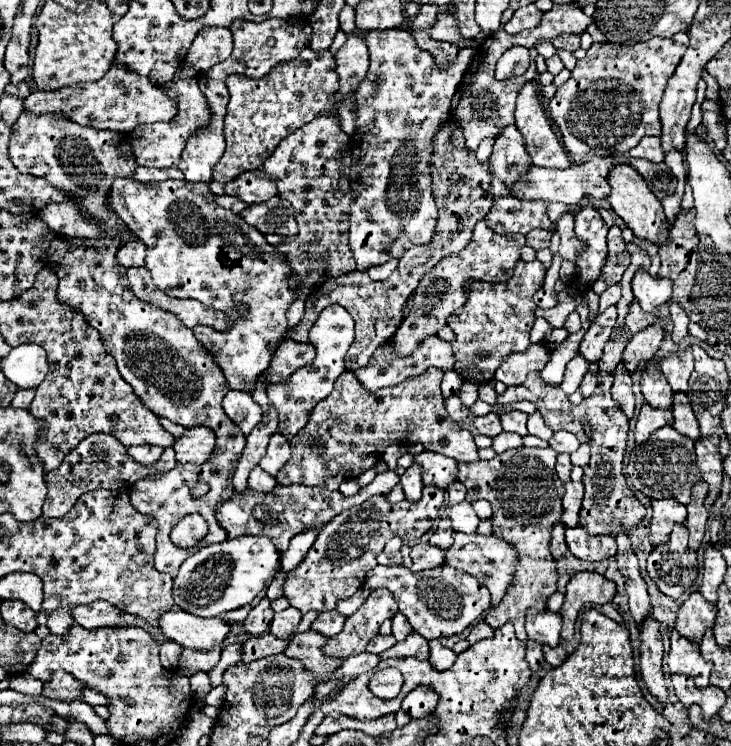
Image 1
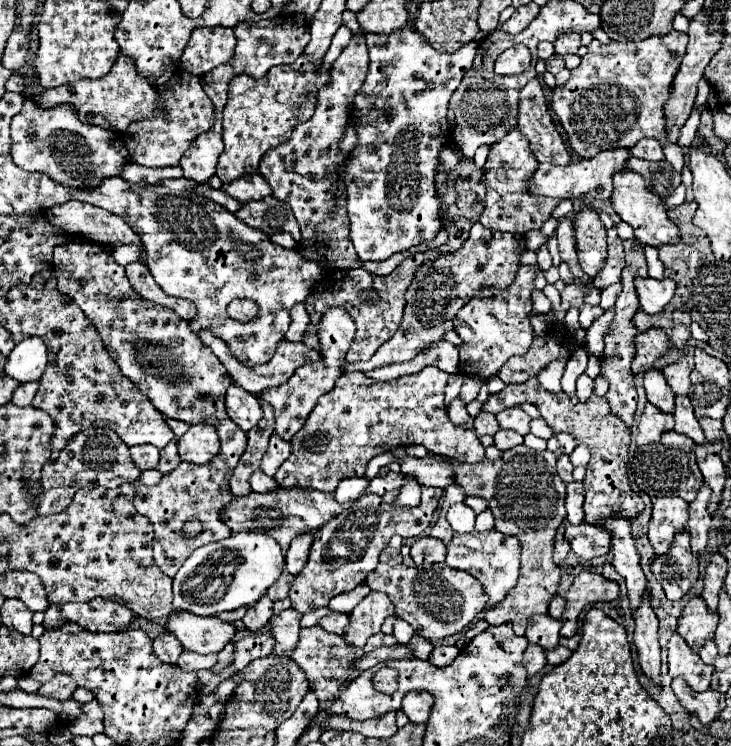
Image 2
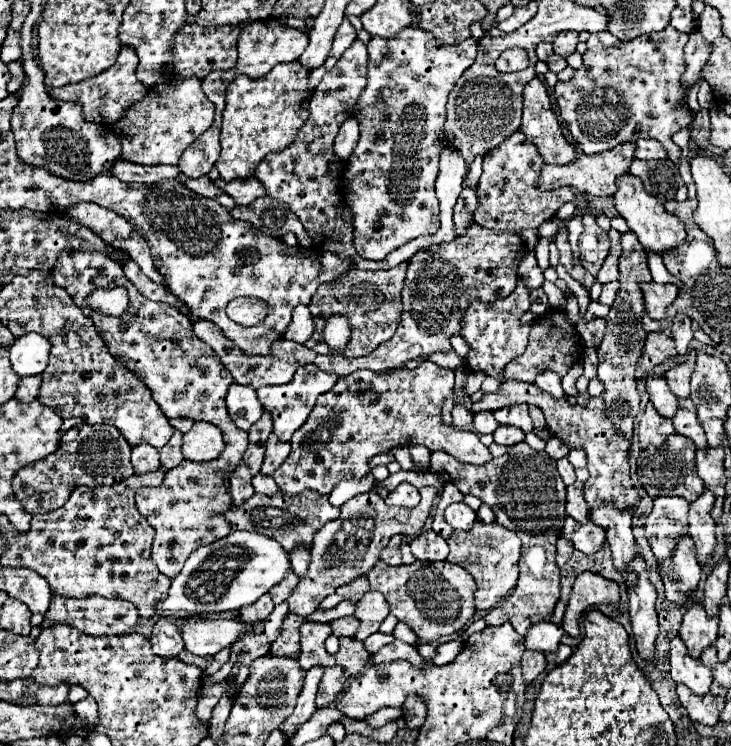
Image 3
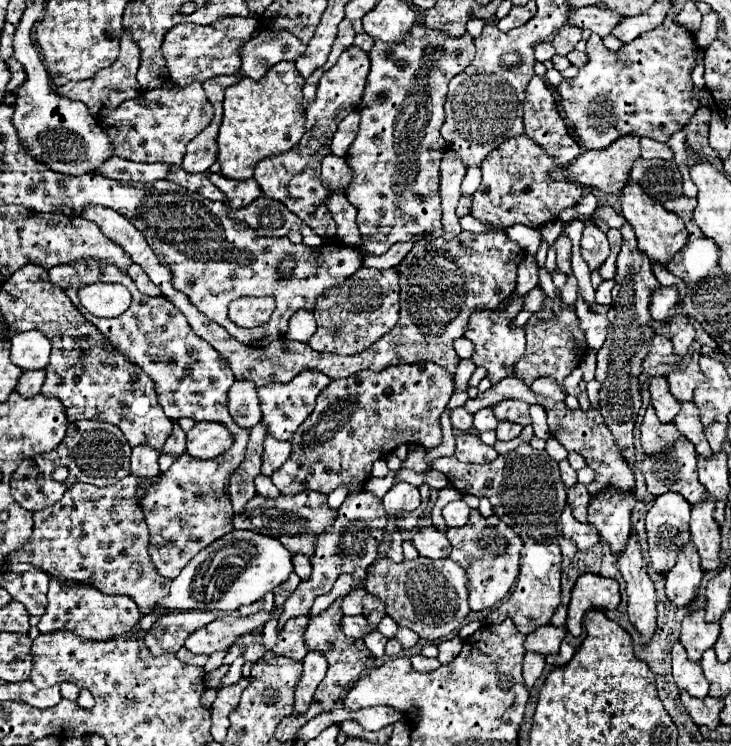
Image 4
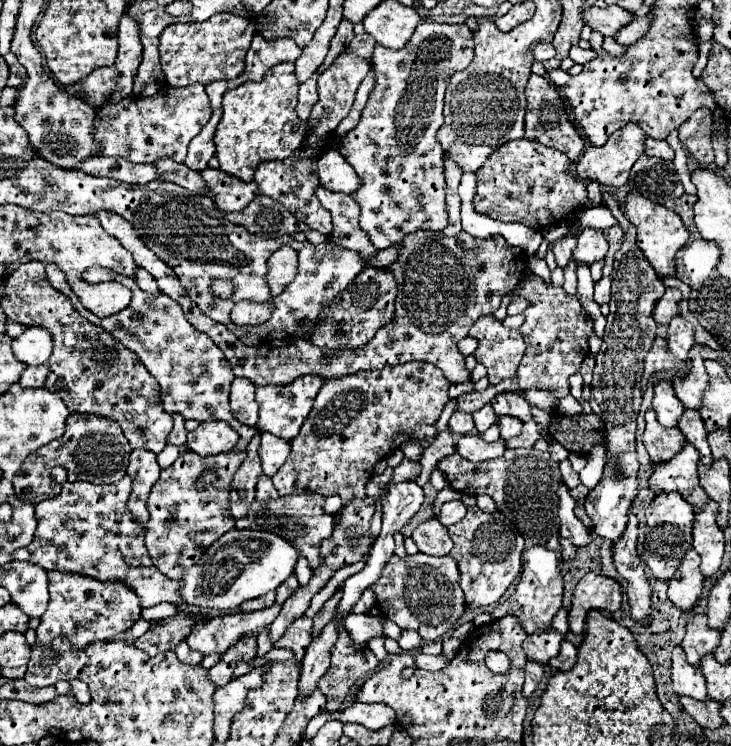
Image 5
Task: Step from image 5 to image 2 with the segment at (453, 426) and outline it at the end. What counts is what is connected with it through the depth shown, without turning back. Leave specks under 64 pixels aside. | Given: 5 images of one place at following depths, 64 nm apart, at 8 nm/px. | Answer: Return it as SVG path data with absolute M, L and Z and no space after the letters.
M456 398L456 400L448 406L448 416L450 416L450 420L452 420L456 426L466 426L466 424L470 422L470 414L466 412L466 404L464 404L460 398Z

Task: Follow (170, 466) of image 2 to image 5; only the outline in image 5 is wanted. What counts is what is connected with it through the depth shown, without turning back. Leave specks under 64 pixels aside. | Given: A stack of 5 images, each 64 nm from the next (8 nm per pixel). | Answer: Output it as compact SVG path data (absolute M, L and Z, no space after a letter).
M172 414L174 416L174 430L168 436L168 444L176 444L182 446L186 442L186 428L184 428L184 418L180 414Z

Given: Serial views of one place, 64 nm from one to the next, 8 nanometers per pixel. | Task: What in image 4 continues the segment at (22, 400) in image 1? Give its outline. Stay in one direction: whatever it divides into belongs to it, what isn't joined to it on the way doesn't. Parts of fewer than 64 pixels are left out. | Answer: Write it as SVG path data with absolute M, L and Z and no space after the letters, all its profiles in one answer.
M32 370L32 372L24 372L18 380L18 386L16 390L22 394L22 396L36 396L44 384L44 376L46 376L46 370Z

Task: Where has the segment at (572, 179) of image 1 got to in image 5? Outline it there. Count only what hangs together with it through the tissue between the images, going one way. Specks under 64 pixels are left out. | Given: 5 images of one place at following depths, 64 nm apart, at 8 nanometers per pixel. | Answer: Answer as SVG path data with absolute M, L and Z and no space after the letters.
M626 124L626 128L620 128L620 132L612 132L612 136L608 136L604 146L588 146L584 150L584 154L580 156L580 160L576 162L576 174L582 180L596 180L604 186L610 188L618 188L622 184L628 182L628 174L632 164L642 156L644 152L644 130L638 124Z

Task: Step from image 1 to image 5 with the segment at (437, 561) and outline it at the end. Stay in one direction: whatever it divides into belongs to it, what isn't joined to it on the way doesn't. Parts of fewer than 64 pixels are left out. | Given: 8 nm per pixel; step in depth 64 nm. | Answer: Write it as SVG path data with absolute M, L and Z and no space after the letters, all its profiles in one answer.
M428 518L424 520L412 534L412 540L420 548L420 552L430 556L444 556L452 550L452 540L448 536L448 528L442 526L438 520Z

